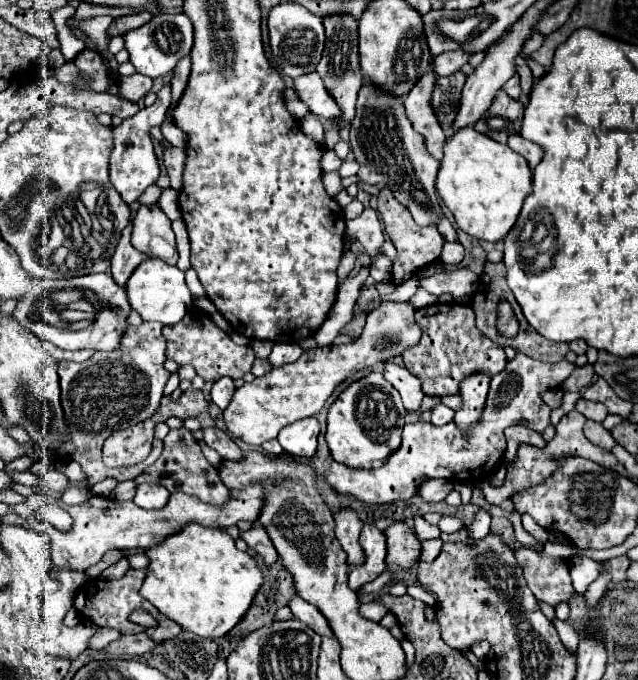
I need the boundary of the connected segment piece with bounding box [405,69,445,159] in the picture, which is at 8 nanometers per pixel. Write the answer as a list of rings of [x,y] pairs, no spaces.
[[[429,69],[427,75],[423,75],[415,83],[415,87],[409,91],[409,95],[405,99],[405,113],[407,113],[413,129],[417,129],[417,133],[421,133],[425,137],[425,147],[431,153],[431,157],[441,159],[443,157],[445,133],[439,127],[439,121],[437,121],[433,107],[429,103],[435,77],[437,75]]]

